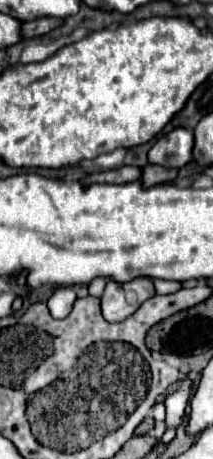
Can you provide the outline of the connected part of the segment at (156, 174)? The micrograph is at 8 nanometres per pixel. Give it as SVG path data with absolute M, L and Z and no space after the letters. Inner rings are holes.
M145 165L141 181L145 183L145 187L153 187L153 185L173 181L177 177L177 173L179 173L177 169L167 169L167 167L161 167L161 165Z

